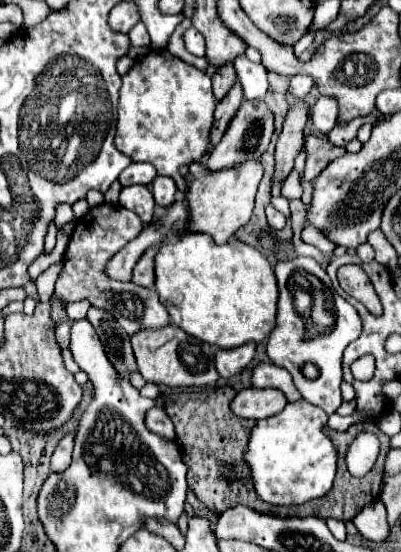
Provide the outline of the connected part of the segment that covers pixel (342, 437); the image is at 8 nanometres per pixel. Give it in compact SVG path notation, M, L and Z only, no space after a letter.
M355 424L353 428L349 428L347 432L331 432L331 428L329 426L325 426L325 434L329 436L329 440L333 440L333 446L337 446L337 450L341 452L341 456L345 456L345 452L347 452L347 446L353 442L353 438L355 438L355 434L361 430L361 424Z

